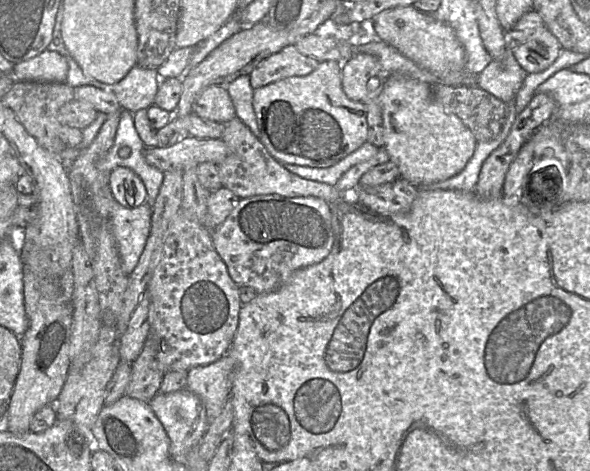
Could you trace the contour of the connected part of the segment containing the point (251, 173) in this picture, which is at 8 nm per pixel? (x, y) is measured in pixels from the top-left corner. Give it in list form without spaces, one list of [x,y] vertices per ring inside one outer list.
[[[237,116],[232,120],[225,122],[223,126],[224,130],[221,140],[228,147],[228,155],[225,160],[218,165],[219,176],[222,187],[232,191],[240,199],[257,195],[278,194],[284,197],[317,197],[329,204],[333,204],[340,200],[342,196],[345,199],[346,196],[348,196],[348,194],[339,192],[334,186],[301,178],[285,169],[282,163],[272,158],[260,139],[258,139]]]

